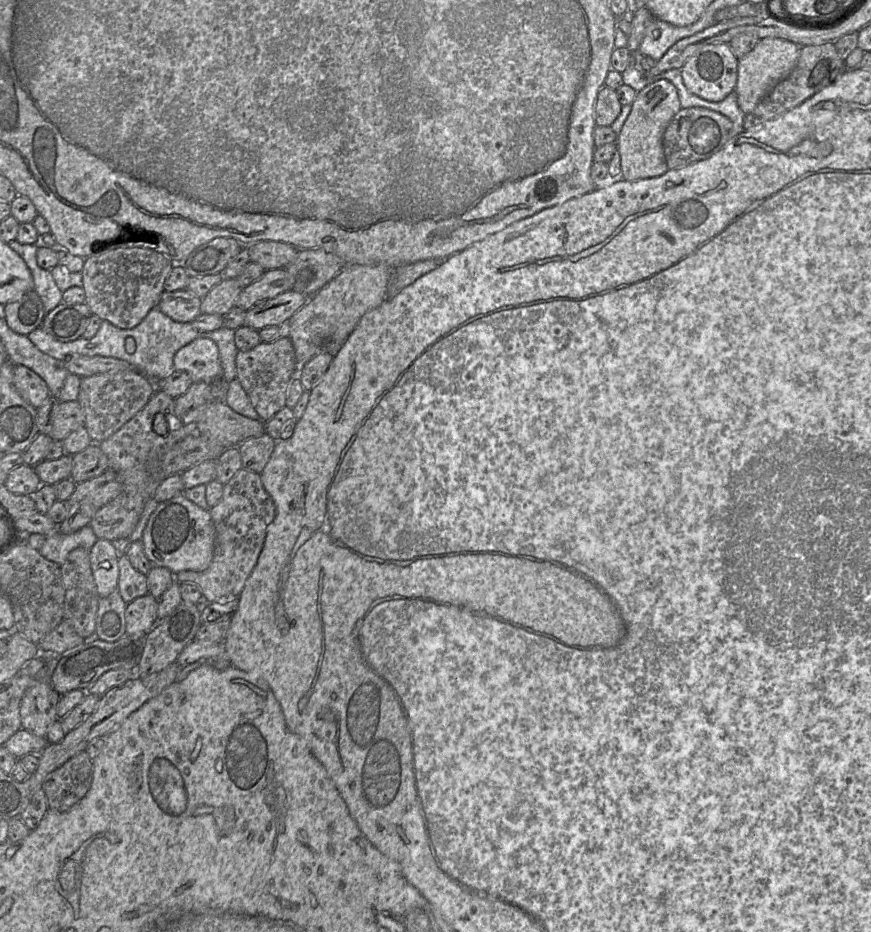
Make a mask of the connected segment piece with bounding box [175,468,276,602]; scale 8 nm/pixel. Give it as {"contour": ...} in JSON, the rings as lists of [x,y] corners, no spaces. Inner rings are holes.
{"contour":[[[242,468],[224,485],[222,498],[209,509],[209,513],[216,529],[214,556],[210,566],[202,572],[180,571],[175,577],[179,583],[197,584],[209,602],[227,602],[240,596],[254,569],[267,527],[275,518],[276,507],[263,486],[260,474]]]}

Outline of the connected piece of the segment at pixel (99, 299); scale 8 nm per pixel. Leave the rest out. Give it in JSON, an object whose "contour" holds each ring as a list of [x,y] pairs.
{"contour":[[[116,247],[85,258],[81,271],[85,304],[92,314],[120,329],[139,325],[157,307],[164,283],[174,266],[166,255],[149,248]]]}

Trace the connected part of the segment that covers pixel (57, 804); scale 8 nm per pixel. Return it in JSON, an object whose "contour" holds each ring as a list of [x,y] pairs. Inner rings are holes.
{"contour":[[[82,751],[45,778],[42,789],[48,806],[66,812],[76,805],[89,791],[93,778],[93,763]]]}

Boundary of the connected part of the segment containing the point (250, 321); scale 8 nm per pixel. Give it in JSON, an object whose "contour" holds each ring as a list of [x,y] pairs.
{"contour":[[[290,290],[258,302],[246,311],[244,326],[257,331],[269,326],[284,328],[293,314],[307,303],[309,297],[311,296]]]}

